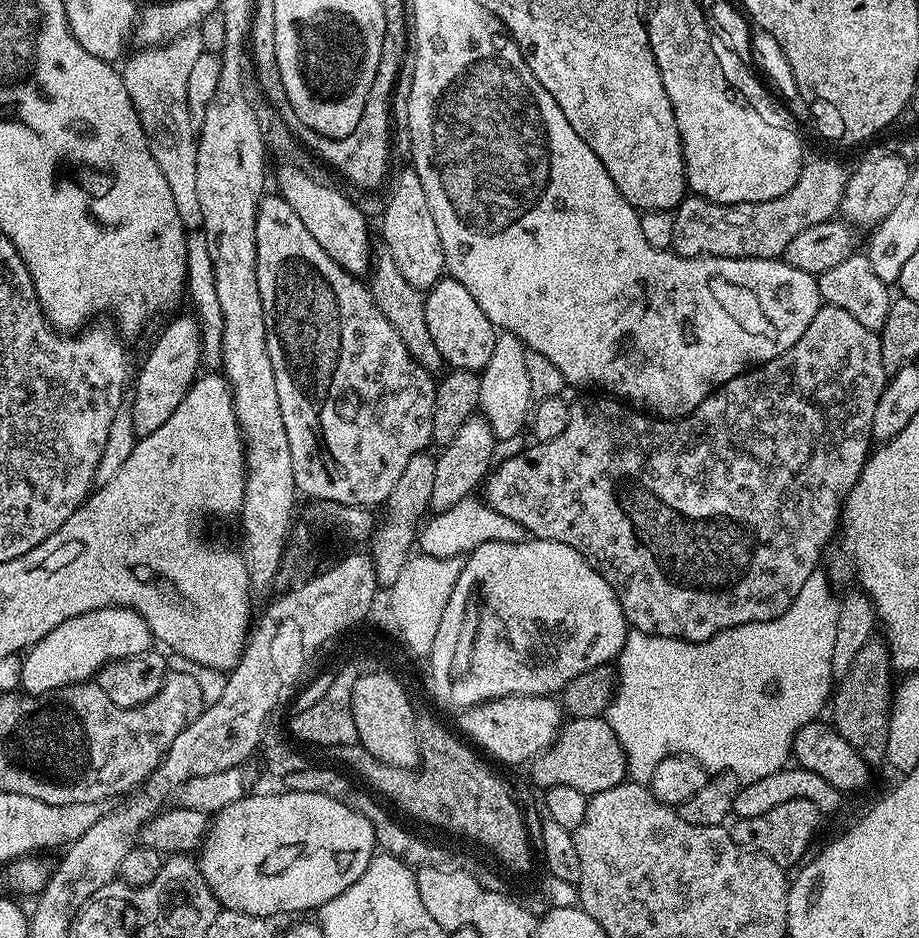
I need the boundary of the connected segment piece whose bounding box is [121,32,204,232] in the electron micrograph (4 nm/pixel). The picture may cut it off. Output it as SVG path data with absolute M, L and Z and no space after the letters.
M184 33L162 45L141 49L121 71L132 106L142 122L150 152L170 187L178 216L182 218L185 229L190 232L201 229L204 223L197 190L198 134L196 125L190 118L189 103L186 102L187 79L190 78L195 59L202 52L200 34Z

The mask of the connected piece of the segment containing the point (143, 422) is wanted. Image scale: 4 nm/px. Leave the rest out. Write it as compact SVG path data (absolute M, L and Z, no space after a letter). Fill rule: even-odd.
M192 314L175 316L173 315L172 322L161 330L156 345L149 350L148 357L140 368L140 373L137 376L135 373L134 376L136 390L130 394L130 411L137 437L154 434L154 430L158 430L158 426L162 426L162 422L166 422L166 418L170 418L170 414L178 410L178 402L182 402L192 381L197 379L201 371L200 323Z

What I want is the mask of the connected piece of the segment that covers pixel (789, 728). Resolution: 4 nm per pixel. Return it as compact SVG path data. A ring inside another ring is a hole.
M817 570L813 576L806 578L806 586L802 586L802 590L798 590L798 598L794 598L792 605L773 620L727 628L714 634L714 638L703 640L697 644L689 640L675 640L635 630L629 631L624 648L620 651L614 664L616 690L606 713L608 724L614 730L614 734L618 734L618 742L622 742L622 748L628 759L628 776L636 782L651 781L654 768L658 766L658 762L662 762L662 758L679 755L694 758L712 774L718 772L738 774L741 785L753 784L758 782L758 778L766 778L767 775L774 774L786 767L792 756L792 739L796 737L796 731L802 726L806 726L811 720L817 719L823 708L825 711L826 701L833 691L831 658L833 657L834 638L837 637L839 608L838 596L828 589L827 574L824 573L824 570Z

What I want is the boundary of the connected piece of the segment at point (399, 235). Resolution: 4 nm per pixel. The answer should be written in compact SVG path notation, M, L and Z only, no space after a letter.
M414 170L400 172L396 176L396 185L392 188L392 197L384 208L384 221L380 228L384 231L386 251L398 262L398 270L410 286L427 290L445 275L442 238L438 238L438 226L434 226L434 214L430 214L430 202L426 202L426 190Z

